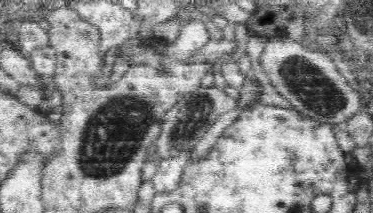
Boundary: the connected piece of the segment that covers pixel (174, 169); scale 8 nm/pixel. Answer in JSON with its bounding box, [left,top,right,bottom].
[152,151,190,194]

